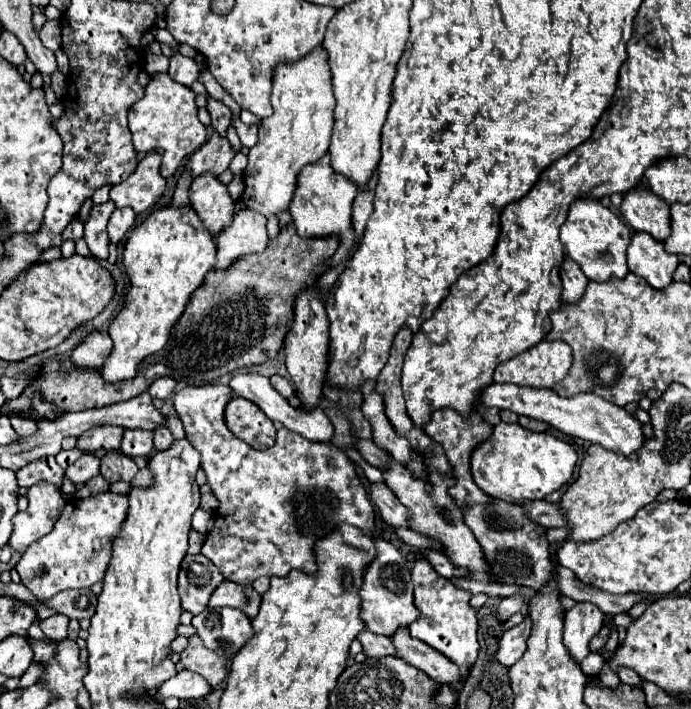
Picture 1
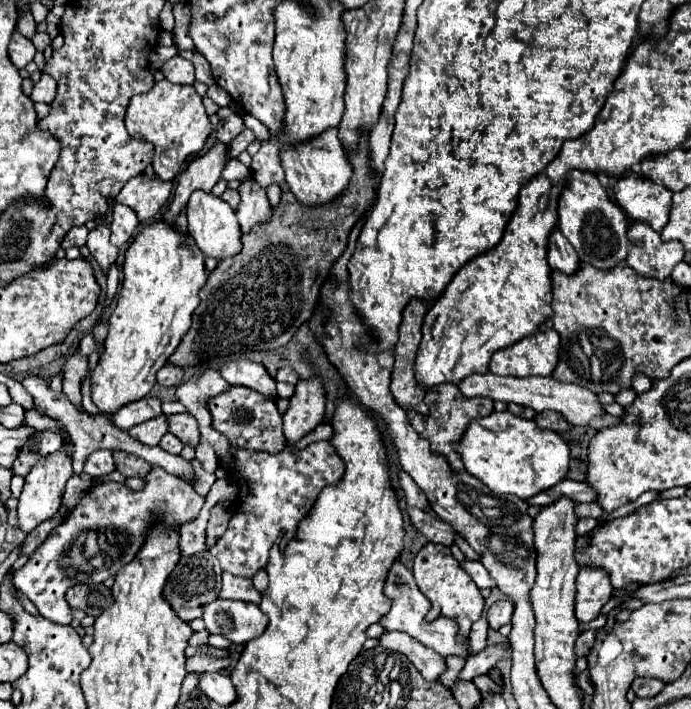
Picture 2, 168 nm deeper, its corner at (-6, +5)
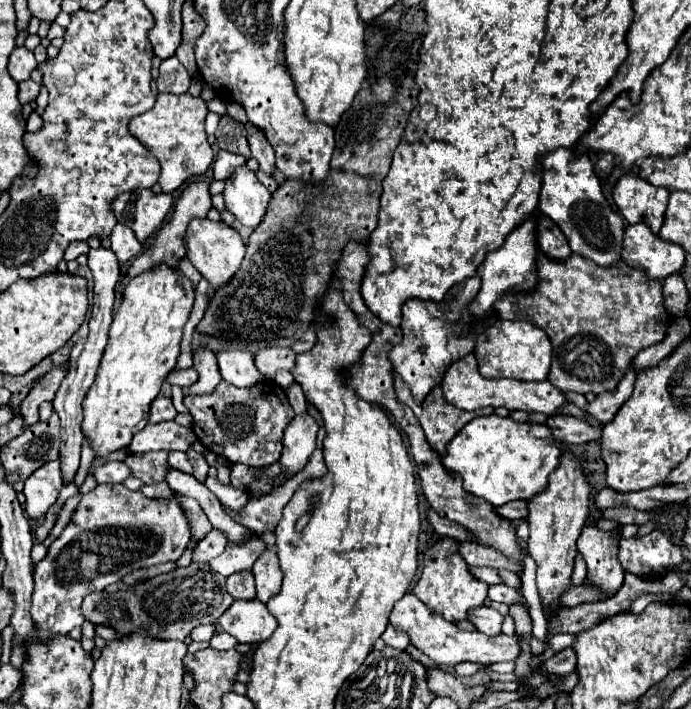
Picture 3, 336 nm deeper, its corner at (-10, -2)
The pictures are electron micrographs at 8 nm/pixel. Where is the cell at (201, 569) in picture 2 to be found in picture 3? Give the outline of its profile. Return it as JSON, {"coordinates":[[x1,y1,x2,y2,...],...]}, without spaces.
{"coordinates":[[191,563,187,567,177,567,169,573,157,575,135,589,127,587,119,589,117,593,91,593,83,599,81,611,93,625,107,625,119,635,149,627,151,635,157,639,185,641,195,627,215,623,231,603,233,597,225,589,225,577,211,571,209,563]]}

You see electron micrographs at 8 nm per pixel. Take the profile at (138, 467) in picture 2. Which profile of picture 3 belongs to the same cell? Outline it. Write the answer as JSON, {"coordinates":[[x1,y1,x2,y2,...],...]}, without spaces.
{"coordinates":[[145,453,145,455,127,455,125,457,127,467,131,469,131,477,143,481,143,483,159,483,165,479,165,473,169,469,167,453]]}

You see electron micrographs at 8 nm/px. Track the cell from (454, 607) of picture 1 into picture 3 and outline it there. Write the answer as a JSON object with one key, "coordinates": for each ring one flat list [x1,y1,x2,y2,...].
{"coordinates":[[441,539,439,543,435,543,433,547,429,547,425,551,423,557,423,571,421,577,417,581,417,585,413,587,413,593,435,613,441,613,447,621,463,621,467,619,469,611,475,607,483,607,483,601,487,597,487,589,489,585,475,579,469,573,467,563,461,559,459,555,459,543,455,539]]}

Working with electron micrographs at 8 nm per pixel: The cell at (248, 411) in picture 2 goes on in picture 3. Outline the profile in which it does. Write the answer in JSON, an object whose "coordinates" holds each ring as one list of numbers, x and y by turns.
{"coordinates":[[223,381,211,395,187,395,185,407,193,415,193,431,207,451,225,457,229,463,243,463,249,467,267,467,281,457,283,431,295,415,287,401,285,391,275,381,261,381,255,387,247,387,247,389,237,389]]}

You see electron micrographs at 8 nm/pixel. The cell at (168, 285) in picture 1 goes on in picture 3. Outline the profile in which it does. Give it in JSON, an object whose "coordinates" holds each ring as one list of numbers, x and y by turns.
{"coordinates":[[155,267,155,271,145,271,127,283,121,305,113,315,109,343,95,383,83,401,83,433,91,439,95,457,129,447,133,435,147,425,149,405,181,355,183,327,193,303,191,279,173,267]]}

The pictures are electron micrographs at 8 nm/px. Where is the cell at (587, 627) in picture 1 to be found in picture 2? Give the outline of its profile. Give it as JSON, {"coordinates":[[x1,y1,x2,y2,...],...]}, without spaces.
{"coordinates":[[583,566,577,578,575,616,579,622,589,622,599,616,601,608,613,594,609,572,603,568]]}

